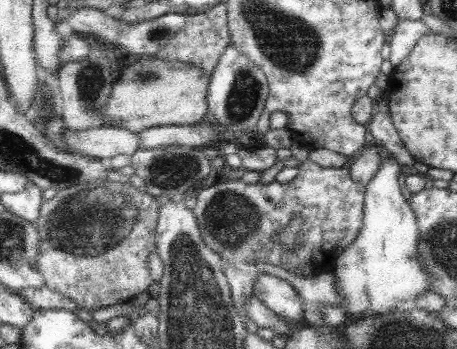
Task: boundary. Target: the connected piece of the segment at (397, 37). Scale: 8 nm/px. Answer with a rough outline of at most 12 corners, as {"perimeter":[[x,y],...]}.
{"perimeter":[[399,19],[387,37],[395,66],[430,30],[419,19]]}

